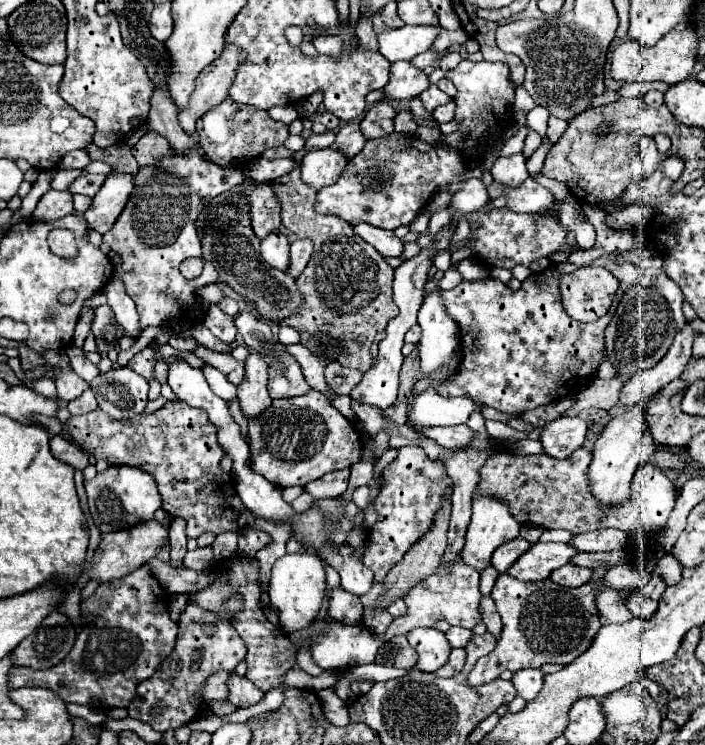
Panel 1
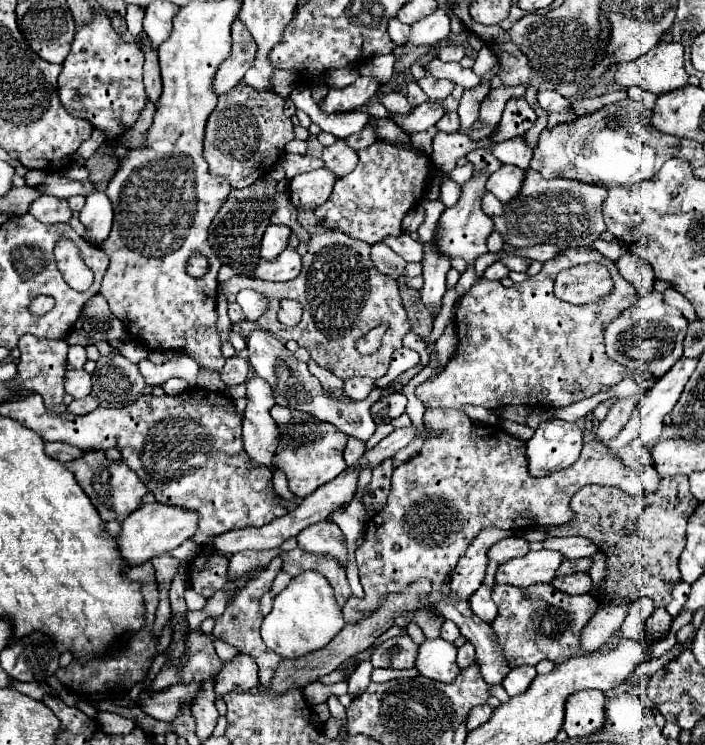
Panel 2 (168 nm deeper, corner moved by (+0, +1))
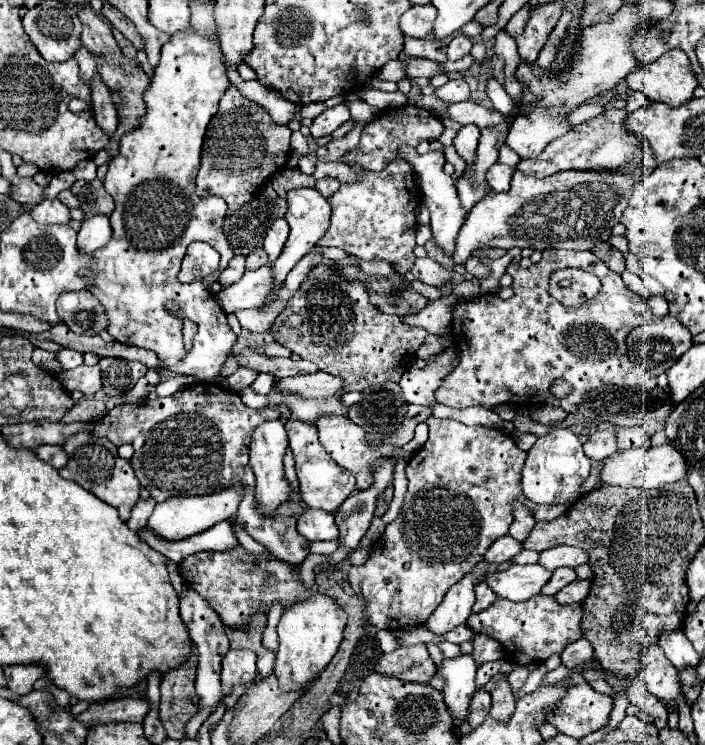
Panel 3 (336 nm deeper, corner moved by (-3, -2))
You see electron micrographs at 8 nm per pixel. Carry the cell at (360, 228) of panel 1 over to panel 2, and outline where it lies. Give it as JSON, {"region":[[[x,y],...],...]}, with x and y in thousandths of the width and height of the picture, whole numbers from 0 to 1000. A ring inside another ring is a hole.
{"region":[[[570,313],[567,318],[553,318],[550,323],[545,323],[559,340],[565,340],[573,350],[579,353],[599,353],[601,337],[599,329],[593,323],[587,323],[579,313]]]}

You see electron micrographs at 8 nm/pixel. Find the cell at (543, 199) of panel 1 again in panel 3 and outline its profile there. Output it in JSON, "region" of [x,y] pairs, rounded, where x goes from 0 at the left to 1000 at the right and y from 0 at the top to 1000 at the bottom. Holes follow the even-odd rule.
{"region":[[[702,220],[694,231],[694,247],[702,258],[722,258],[722,247],[725,247],[725,236],[728,236],[728,226],[716,223],[716,220]]]}

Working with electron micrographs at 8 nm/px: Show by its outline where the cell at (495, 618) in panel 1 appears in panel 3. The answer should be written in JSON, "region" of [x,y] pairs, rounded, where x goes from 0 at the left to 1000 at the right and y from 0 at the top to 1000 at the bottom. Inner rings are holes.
{"region":[[[679,781],[674,787],[674,797],[677,797],[677,808],[671,813],[671,821],[685,821],[705,805],[705,797],[688,781]]]}

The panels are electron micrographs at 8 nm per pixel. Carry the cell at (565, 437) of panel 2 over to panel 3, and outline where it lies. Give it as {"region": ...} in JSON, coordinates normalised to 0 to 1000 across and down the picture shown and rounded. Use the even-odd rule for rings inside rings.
{"region":[[[784,574],[776,585],[762,588],[762,593],[748,607],[742,626],[739,655],[742,663],[762,677],[787,677],[813,671],[821,660],[821,650],[835,639],[838,617],[827,607],[827,596],[807,574]]]}

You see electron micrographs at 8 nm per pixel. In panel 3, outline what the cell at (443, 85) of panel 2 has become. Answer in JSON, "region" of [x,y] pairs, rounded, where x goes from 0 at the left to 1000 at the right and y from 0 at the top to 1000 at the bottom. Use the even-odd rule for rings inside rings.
{"region":[[[637,107],[634,113],[617,118],[617,129],[628,137],[657,137],[665,134],[665,126],[668,121],[660,107]]]}

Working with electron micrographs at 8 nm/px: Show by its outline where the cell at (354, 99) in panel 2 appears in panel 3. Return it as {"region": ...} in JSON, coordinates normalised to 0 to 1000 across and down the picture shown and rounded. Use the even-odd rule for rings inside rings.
{"region":[[[478,140],[472,145],[461,145],[441,166],[441,185],[455,185],[470,180],[478,169],[484,169],[487,164],[492,164],[498,158],[495,153],[495,142],[492,140]]]}

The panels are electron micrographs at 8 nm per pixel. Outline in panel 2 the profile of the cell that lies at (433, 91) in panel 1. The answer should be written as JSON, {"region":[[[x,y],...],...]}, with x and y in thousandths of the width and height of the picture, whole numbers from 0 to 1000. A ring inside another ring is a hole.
{"region":[[[604,136],[593,144],[587,144],[579,157],[576,154],[556,154],[556,162],[565,165],[579,181],[582,179],[593,179],[593,176],[604,176],[607,170],[618,168],[621,160],[630,157],[630,144],[624,141],[624,136]]]}

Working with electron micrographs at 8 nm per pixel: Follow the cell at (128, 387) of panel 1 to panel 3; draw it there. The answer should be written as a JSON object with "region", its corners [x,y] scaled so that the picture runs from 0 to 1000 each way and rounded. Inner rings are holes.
{"region":[[[143,481],[140,491],[143,491],[146,523],[152,532],[174,532],[209,499],[206,489],[186,486],[177,481]]]}

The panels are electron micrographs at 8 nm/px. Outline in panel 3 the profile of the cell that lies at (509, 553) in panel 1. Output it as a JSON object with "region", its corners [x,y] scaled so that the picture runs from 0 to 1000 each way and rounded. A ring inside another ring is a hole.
{"region":[[[716,717],[699,728],[699,733],[688,741],[688,752],[696,757],[711,757],[711,754],[725,754],[736,741],[742,738],[739,728],[733,728],[728,719]]]}

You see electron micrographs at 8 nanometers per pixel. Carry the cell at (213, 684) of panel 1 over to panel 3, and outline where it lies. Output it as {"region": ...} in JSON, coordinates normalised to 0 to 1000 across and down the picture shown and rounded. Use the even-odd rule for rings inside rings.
{"region":[[[169,937],[152,940],[143,948],[129,948],[123,956],[112,958],[109,966],[115,966],[121,974],[149,969],[203,969],[211,953],[214,942],[209,937]]]}

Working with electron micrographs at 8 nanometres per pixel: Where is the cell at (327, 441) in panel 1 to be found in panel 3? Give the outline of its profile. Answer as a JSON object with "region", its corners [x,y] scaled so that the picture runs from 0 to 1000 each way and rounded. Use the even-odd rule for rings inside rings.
{"region":[[[407,561],[404,566],[407,583],[410,583],[410,601],[418,612],[418,628],[421,628],[421,642],[424,642],[424,663],[427,671],[438,682],[452,682],[461,687],[478,687],[484,674],[504,658],[504,639],[484,628],[455,599],[452,585],[450,585],[450,572]]]}

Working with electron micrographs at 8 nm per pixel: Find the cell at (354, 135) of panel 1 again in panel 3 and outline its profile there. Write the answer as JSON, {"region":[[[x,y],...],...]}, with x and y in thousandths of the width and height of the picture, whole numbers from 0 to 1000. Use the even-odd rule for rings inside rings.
{"region":[[[458,239],[458,242],[450,242],[450,247],[447,247],[447,252],[450,252],[461,266],[467,266],[470,260],[475,260],[475,258],[481,255],[481,250],[484,250],[484,244],[481,244],[478,239]]]}

